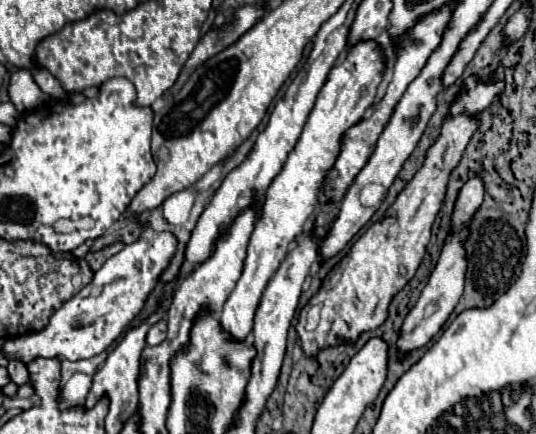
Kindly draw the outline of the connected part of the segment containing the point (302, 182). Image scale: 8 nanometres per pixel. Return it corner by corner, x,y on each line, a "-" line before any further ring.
358,40
350,44
342,54
340,62
332,66
326,84
322,86
316,104
310,112
310,118
302,130
300,140
296,142
294,150
288,154
282,172
274,178
266,192
264,210
258,218
254,232
248,242
248,254
244,260
242,276
228,296
224,310
220,314
220,326
226,334
232,336
234,342
244,342
252,332
254,314
258,302
274,276
274,270
286,260
286,254
292,248
292,242
304,232
308,220
316,214
318,208
318,194
322,188
322,180
330,172
338,152
340,152
340,138
342,134
356,124
360,118
366,116
370,106
376,100
378,88
386,74
386,54
378,40

